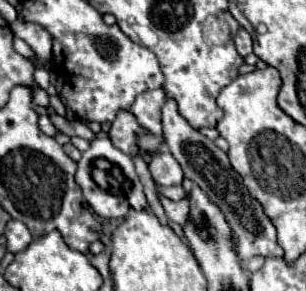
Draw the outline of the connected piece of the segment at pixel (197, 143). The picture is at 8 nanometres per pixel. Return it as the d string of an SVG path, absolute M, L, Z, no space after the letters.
M166 99L164 107L162 107L162 127L164 127L164 141L170 149L170 153L174 155L174 159L180 163L184 175L190 181L194 181L196 185L200 185L206 191L206 195L212 199L212 203L216 203L220 207L220 211L224 211L224 217L228 219L232 231L238 237L236 253L240 255L240 259L248 261L256 255L280 257L282 247L276 241L276 229L274 229L272 221L264 215L262 205L254 197L250 197L240 175L232 169L228 155L222 149L218 149L212 139L208 139L206 135L196 131L180 115L174 99Z

